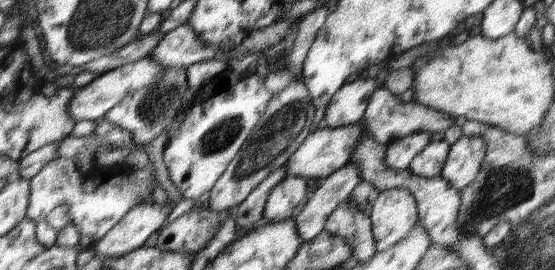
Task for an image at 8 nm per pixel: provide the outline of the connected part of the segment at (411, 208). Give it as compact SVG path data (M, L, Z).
M406 188L382 191L375 199L371 212L371 229L376 252L389 250L406 239L420 221L417 201Z

